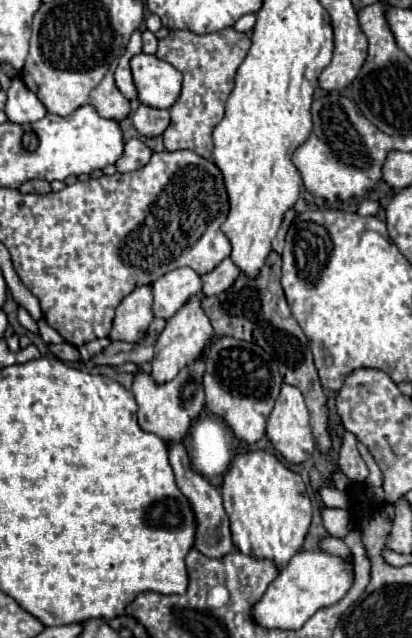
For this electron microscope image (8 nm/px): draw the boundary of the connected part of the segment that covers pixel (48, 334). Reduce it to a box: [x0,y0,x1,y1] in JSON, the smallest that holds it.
[38,319,62,343]

